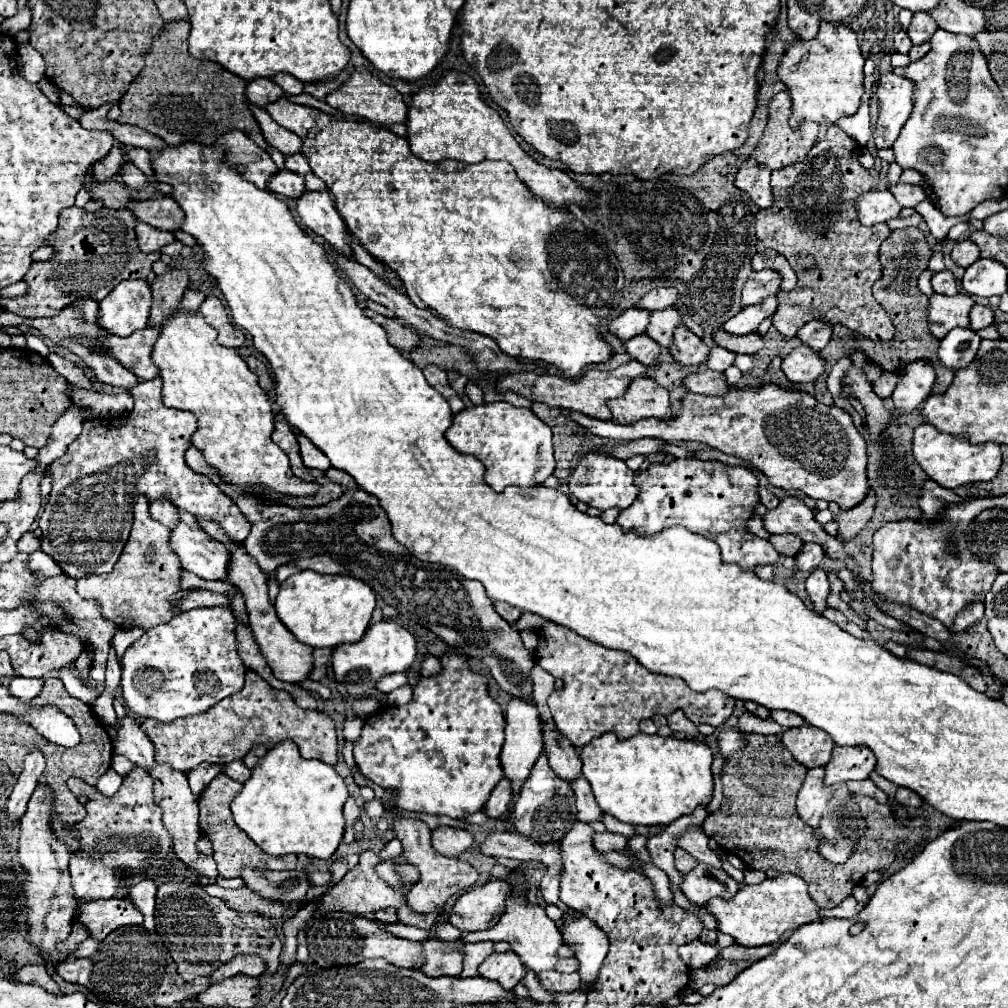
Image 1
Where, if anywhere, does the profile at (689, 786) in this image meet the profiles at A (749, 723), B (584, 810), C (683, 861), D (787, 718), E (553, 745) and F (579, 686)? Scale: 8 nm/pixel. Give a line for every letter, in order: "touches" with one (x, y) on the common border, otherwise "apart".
A: apart
B: touches (592, 793)
C: apart
D: apart
E: touches (581, 761)
F: touches (609, 731)

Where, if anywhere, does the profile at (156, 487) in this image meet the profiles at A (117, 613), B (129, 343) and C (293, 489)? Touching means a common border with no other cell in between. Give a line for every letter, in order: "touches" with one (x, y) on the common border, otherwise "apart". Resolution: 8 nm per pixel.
A: touches (125, 542)
B: touches (149, 379)
C: touches (178, 408)

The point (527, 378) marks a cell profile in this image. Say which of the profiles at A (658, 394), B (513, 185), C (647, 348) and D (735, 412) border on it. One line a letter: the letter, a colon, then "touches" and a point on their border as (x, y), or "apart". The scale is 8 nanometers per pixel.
A: touches (623, 394)
B: touches (570, 378)
C: touches (641, 362)
D: touches (578, 411)

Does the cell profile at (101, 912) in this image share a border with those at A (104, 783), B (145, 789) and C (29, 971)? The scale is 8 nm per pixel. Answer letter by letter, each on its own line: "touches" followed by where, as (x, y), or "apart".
A: apart
B: touches (96, 899)
C: apart

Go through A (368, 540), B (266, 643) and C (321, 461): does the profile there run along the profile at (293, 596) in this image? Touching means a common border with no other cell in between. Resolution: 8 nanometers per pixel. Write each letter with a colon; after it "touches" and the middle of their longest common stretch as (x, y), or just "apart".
A: touches (363, 581)
B: touches (280, 619)
C: apart

